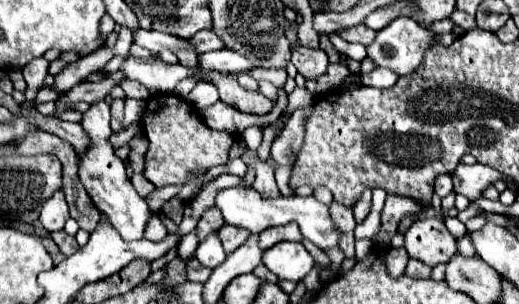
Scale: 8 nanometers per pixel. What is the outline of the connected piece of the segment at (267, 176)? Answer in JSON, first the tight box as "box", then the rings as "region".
{"box":[242,151,280,197],"region":[[[246,151],[246,153],[242,155],[242,159],[244,159],[244,163],[246,163],[248,167],[254,169],[256,177],[254,177],[252,187],[254,187],[260,195],[264,195],[264,197],[276,197],[276,195],[280,195],[278,185],[276,185],[276,181],[274,181],[274,169],[272,169],[268,163],[260,161],[254,151]]]}

